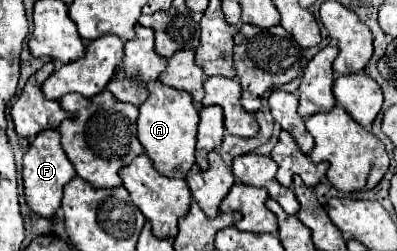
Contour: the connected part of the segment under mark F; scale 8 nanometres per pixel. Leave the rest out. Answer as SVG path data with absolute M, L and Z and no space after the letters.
M45 130L41 134L37 134L37 138L31 142L29 150L23 156L23 184L25 184L25 198L29 208L43 216L43 218L51 218L55 214L55 210L61 206L61 196L63 196L63 186L67 182L71 182L71 178L75 178L75 168L71 166L63 146L61 146L61 138L57 130Z

